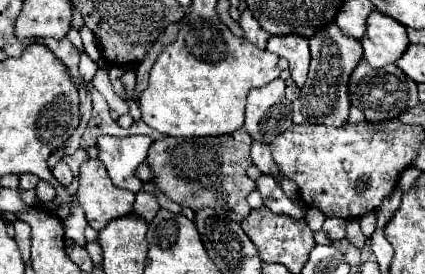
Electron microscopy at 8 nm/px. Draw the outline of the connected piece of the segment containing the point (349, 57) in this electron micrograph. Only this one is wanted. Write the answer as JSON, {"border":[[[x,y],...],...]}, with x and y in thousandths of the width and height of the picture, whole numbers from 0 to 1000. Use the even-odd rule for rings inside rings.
{"border":[[[784,84],[765,91],[755,120],[736,120],[736,135],[727,135],[727,172],[732,172],[732,252],[718,318],[689,369],[689,449],[746,449],[746,456],[802,464],[807,449],[816,449],[826,383],[816,347],[816,296],[840,223],[854,215],[849,157],[831,135],[812,135],[812,120],[802,120],[802,106],[793,106],[793,91]]]}

